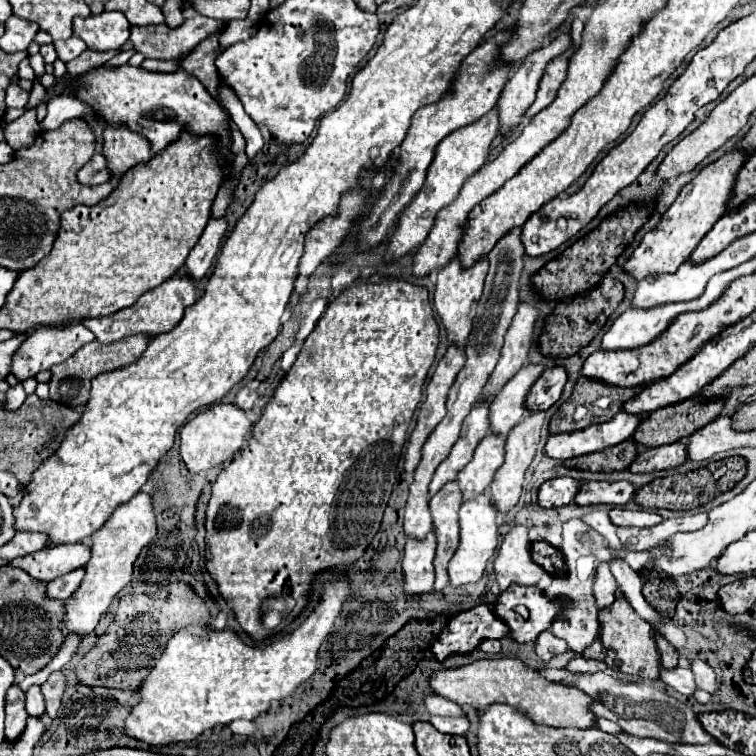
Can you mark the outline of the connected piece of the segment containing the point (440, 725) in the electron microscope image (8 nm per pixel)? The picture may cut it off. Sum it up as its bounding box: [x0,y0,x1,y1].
[430,715,468,735]

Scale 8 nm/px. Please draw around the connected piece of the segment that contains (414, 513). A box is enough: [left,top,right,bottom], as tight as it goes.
[404,227,524,537]

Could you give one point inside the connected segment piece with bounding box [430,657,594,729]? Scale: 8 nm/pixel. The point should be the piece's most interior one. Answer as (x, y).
(501, 679)

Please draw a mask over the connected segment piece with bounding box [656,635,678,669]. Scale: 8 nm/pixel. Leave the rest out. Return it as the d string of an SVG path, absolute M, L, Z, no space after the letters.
M656 635L658 641L658 649L660 649L660 661L664 669L674 669L678 665L678 653L668 645L668 641L664 641L662 637Z

